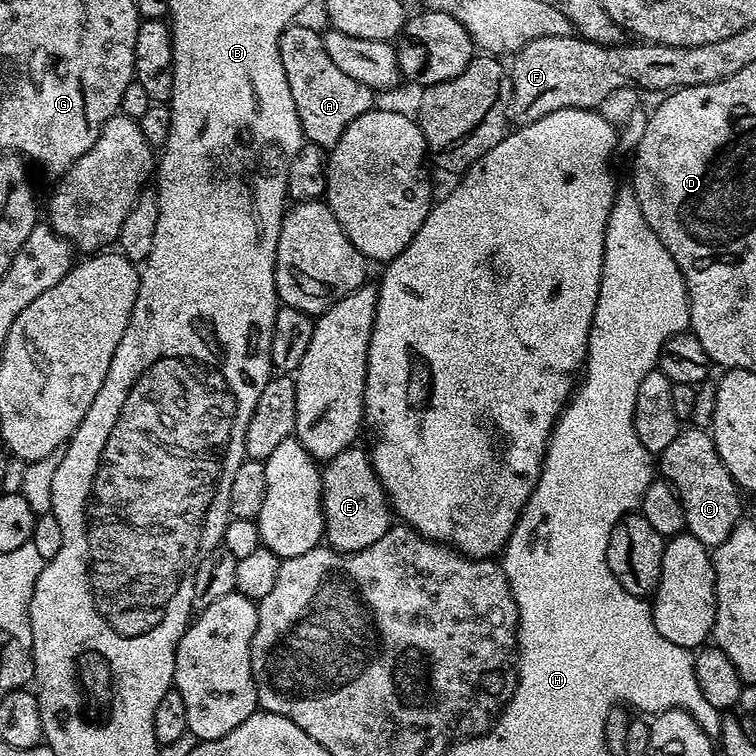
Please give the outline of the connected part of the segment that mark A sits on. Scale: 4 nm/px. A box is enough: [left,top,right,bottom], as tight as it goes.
[280,22,374,150]

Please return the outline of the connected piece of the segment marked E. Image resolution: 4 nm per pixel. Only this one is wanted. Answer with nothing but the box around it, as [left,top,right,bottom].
[320,446,394,554]

